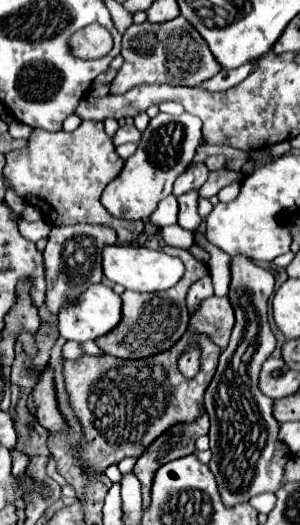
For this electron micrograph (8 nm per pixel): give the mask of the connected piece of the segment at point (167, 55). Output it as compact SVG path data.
M175 17L167 23L153 25L149 21L141 25L131 25L123 35L123 51L125 57L123 67L119 69L119 75L111 83L111 93L125 93L135 85L155 85L155 83L167 83L167 85L185 85L195 87L205 79L211 79L217 75L219 61L215 61L215 55L209 53L207 43L199 35L199 31L185 19Z

